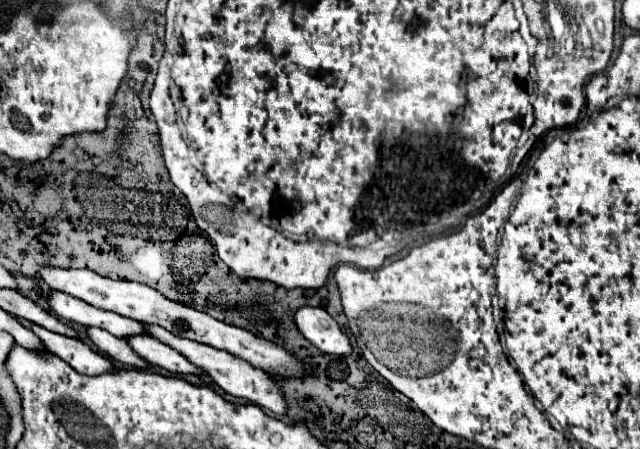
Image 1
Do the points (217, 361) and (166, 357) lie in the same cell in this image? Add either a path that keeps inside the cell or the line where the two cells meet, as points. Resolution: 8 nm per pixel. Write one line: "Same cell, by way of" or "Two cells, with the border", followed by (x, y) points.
Two cells, with the border (146, 333), (180, 352), (191, 364), (200, 368), (205, 374)

